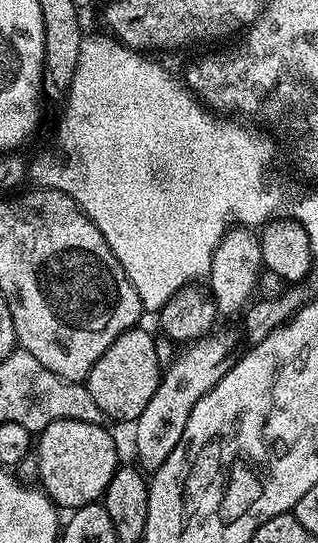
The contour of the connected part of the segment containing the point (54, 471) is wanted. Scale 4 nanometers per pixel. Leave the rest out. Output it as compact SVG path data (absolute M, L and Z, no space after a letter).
M57 420L38 431L39 482L56 507L88 506L91 502L100 501L105 488L109 488L109 480L113 480L121 459L115 438L105 427L85 420Z

